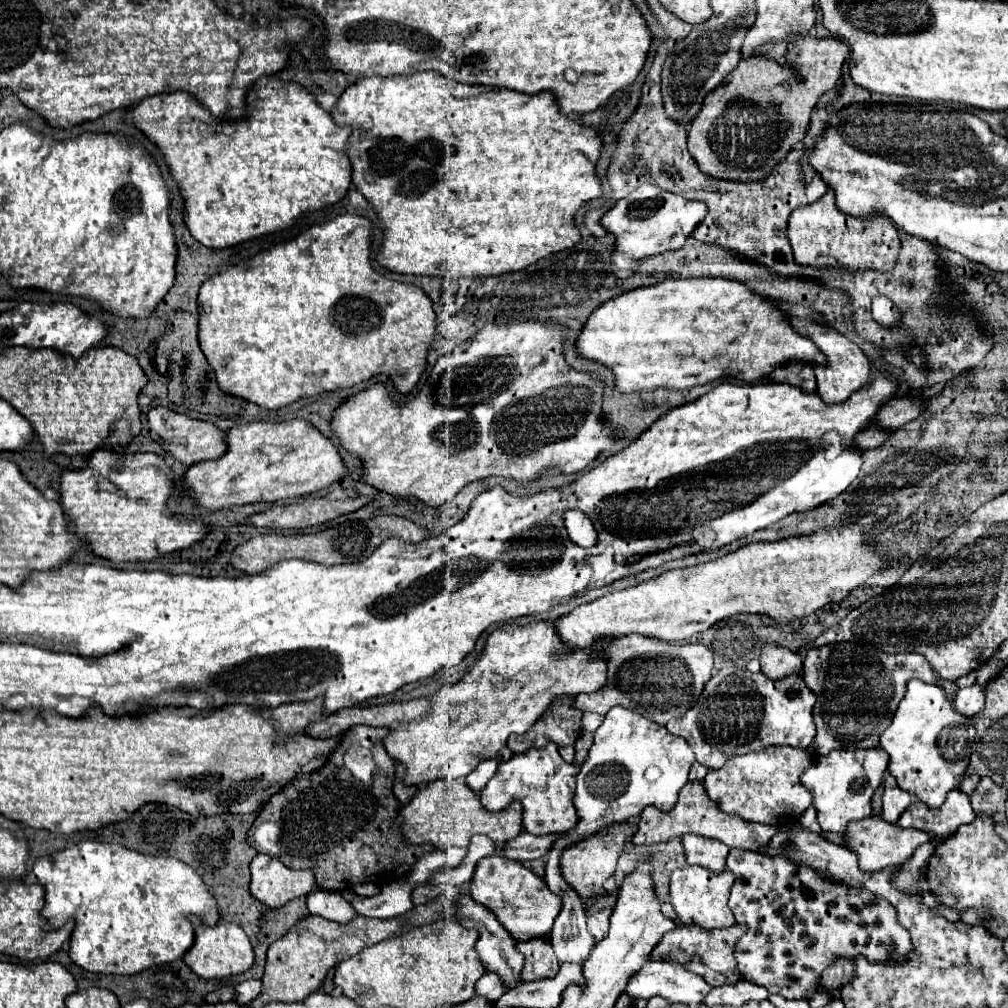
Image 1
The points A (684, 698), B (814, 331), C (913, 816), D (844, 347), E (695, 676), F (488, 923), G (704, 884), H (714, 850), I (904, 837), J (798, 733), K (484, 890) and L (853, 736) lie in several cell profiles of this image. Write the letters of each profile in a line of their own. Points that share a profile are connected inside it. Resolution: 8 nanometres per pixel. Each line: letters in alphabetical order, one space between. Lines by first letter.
A E
B D
C
F
G
H
I
J
K
L

